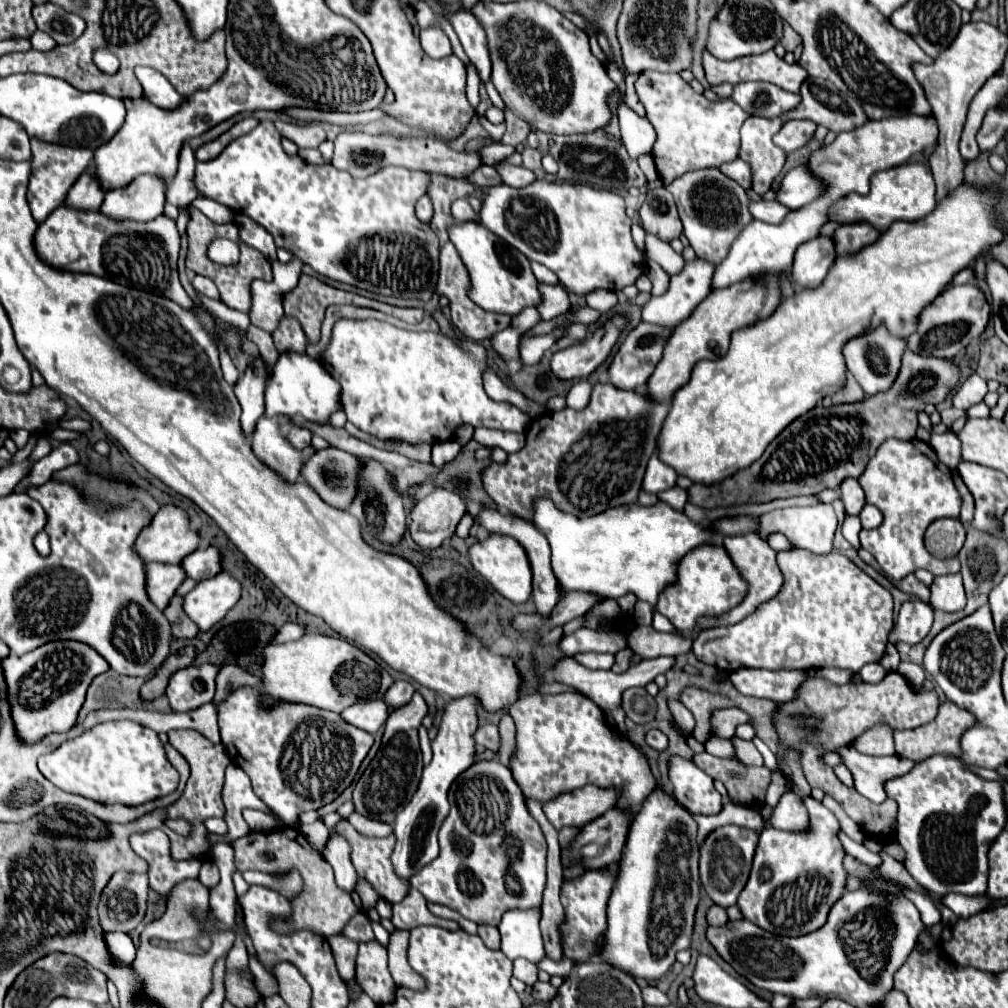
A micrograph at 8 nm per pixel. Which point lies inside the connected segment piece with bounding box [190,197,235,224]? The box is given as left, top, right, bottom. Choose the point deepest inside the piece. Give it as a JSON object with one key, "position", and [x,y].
{"position":[218,213]}

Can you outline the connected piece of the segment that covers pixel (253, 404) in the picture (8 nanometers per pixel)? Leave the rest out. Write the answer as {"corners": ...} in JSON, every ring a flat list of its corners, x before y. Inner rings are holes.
{"corners":[[257,359,245,375,235,383,235,395,241,403,241,429,243,435,251,437,255,431,255,423,263,415,263,393,265,393,265,365,261,359]]}

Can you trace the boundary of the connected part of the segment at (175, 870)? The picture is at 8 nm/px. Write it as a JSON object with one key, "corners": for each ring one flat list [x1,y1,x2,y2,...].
{"corners":[[161,829,131,835,131,847,149,863,149,883,159,895,169,895,175,883,179,883,185,877,199,875,199,859,171,859,169,839]]}

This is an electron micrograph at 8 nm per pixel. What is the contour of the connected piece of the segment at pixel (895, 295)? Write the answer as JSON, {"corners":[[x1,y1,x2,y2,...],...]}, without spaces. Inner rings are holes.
{"corners":[[961,185,957,191,949,193,941,203,937,203,937,209,927,215,925,219,919,219,919,221,895,221,885,233,881,233,881,237,873,243,873,245,867,245,863,247,863,251,859,251,859,255,851,255,851,257,843,257,843,259,837,259,831,267,831,271,827,273,827,277,823,279,823,283,817,287,817,289,797,289,793,299,787,299,785,303,781,303,781,307,775,309,775,313,751,327,745,327,741,331,735,331,735,335,731,337,731,345,729,345,729,351,725,357,721,359,715,359,715,361,699,361,693,371,691,371,691,379,689,383,685,383,671,399,671,405,669,405,669,415,661,427,661,433,657,437,657,455,663,463,667,463,669,467,673,467,677,471,677,475,685,475,689,477,693,483,699,483,699,485,715,485,715,483,721,483,723,479,731,477,735,471,741,471,743,467,749,467,751,463,755,463,763,451,767,449,767,445,775,439,775,435,779,435,783,431,783,427,787,427,793,419,801,417,803,413,807,413,809,409,813,409,825,395,833,395,835,391,839,391,843,385,845,385,845,373,847,373,847,367,845,367,845,361,843,361,843,355,841,355,841,349,843,345,847,343,847,339,851,337,857,337,861,335,863,331,871,329,871,327,877,327,881,321,885,321,887,329,891,331,891,335,897,335,901,339,909,337,913,331,915,331,915,317,919,315,919,311,929,305,941,291,943,287,951,281,951,277,969,267,989,245,995,245,1003,239,1003,233,1001,229,997,229,995,221,993,221,993,205,995,205,995,195,993,193,979,193,971,187,965,187]]}

